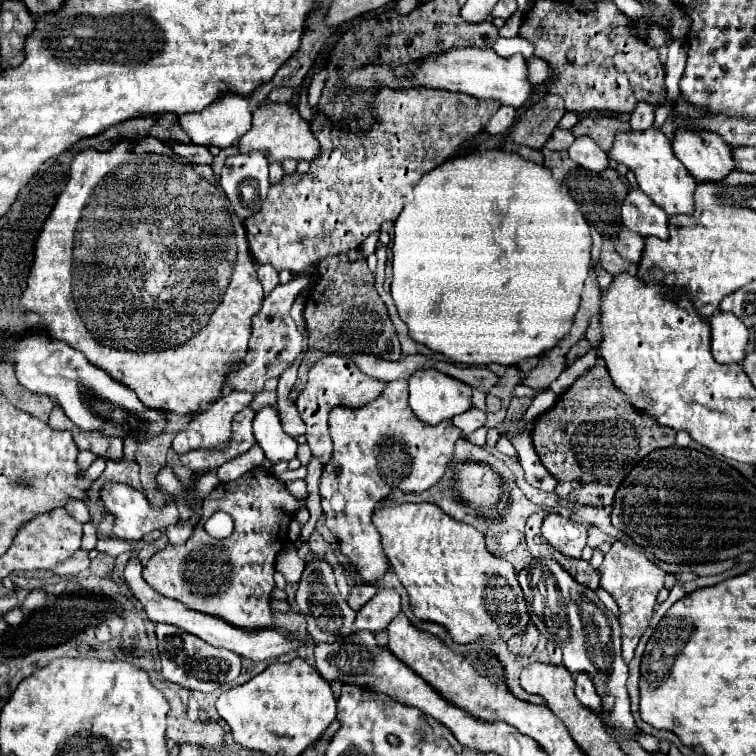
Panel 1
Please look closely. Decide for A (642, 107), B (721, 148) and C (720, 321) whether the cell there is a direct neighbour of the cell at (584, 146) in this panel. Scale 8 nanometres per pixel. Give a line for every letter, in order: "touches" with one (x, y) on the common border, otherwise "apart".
A: apart
B: apart
C: apart

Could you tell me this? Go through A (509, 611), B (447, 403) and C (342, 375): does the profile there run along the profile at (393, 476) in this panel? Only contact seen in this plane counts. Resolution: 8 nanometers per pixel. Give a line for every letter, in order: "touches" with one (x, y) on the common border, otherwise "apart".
A: touches (380, 537)
B: touches (416, 414)
C: touches (348, 407)

